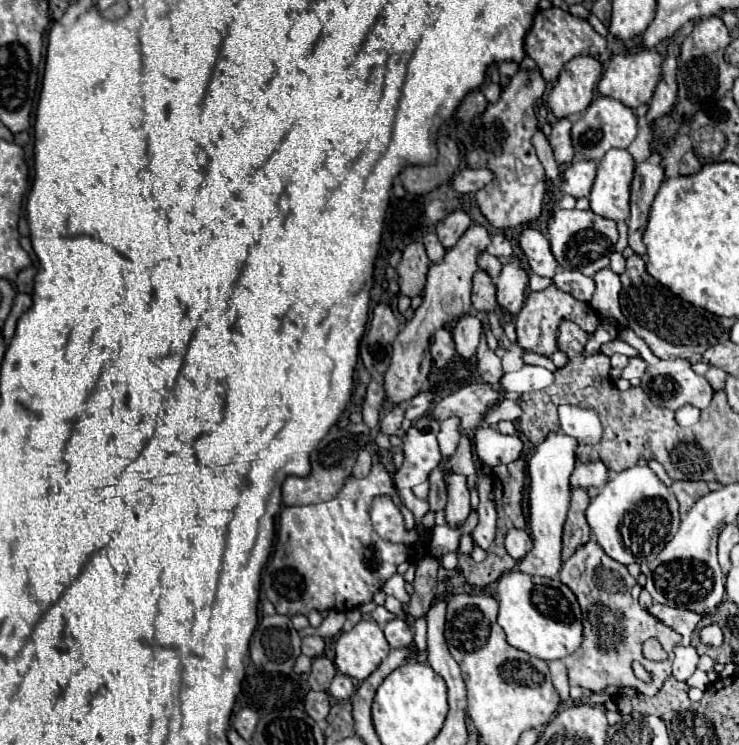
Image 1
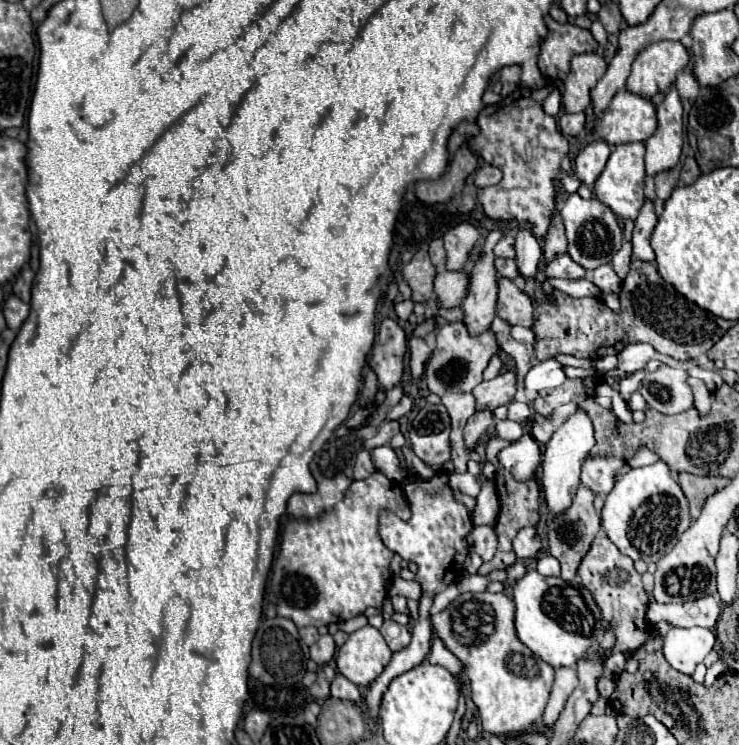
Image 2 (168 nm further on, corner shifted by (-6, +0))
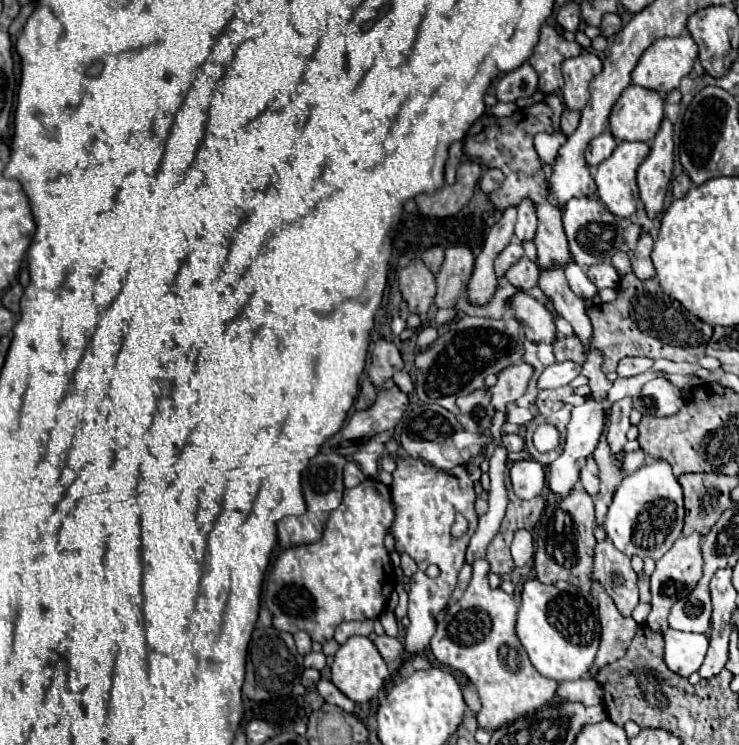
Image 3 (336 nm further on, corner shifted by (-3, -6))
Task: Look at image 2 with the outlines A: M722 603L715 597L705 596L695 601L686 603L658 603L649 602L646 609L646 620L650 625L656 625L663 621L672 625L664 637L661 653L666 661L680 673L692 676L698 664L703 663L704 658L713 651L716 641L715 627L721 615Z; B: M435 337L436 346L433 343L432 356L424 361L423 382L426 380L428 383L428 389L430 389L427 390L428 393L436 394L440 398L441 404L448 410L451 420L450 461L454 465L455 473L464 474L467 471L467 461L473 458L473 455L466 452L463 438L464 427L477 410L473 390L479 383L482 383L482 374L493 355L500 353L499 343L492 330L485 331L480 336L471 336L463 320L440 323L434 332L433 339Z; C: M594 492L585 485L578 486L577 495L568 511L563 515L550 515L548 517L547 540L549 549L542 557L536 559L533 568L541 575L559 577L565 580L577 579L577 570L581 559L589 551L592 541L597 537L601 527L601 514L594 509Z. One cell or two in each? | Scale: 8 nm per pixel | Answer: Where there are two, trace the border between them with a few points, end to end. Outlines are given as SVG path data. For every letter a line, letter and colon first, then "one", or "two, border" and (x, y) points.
A: two, border (672, 628), (674, 626), (689, 627), (697, 625), (713, 631)
B: one
C: two, border (548, 550), (559, 563), (561, 575)

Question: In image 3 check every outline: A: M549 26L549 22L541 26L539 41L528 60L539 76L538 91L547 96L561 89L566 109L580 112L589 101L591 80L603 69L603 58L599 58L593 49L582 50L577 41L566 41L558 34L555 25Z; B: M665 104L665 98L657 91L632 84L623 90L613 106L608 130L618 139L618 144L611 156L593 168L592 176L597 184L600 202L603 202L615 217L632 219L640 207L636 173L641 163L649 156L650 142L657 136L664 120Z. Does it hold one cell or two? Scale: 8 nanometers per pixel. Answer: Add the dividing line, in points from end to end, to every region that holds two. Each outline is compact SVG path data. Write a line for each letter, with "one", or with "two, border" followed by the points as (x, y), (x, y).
A: two, border (582, 50), (579, 54), (567, 58), (561, 64), (562, 89)
B: two, border (618, 142), (620, 140), (642, 140), (649, 144)

